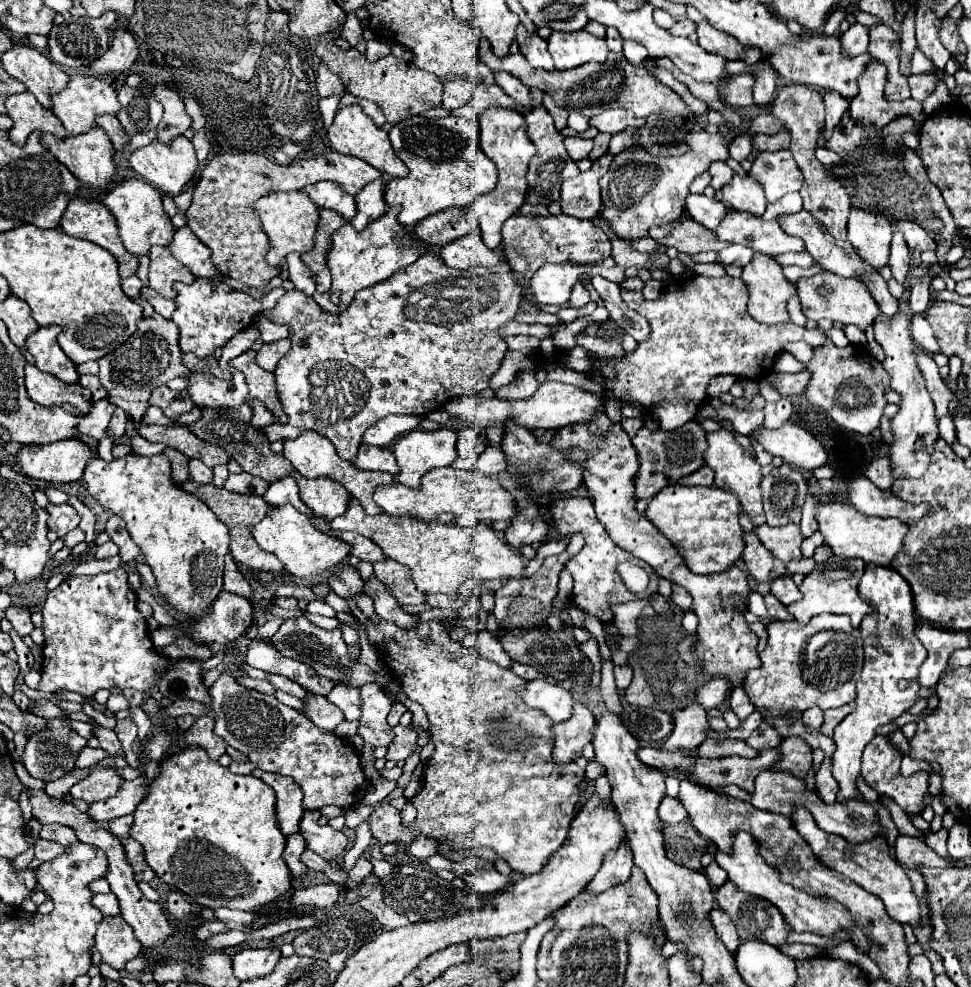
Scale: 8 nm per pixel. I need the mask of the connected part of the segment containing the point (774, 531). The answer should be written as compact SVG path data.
M766 523L755 527L755 535L761 539L765 549L781 559L781 561L793 561L801 559L801 543L803 535L799 531L799 525L785 525L785 527L771 527Z

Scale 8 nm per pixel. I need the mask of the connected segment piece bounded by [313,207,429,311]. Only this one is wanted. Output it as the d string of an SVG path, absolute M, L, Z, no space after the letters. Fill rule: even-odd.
M389 207L389 211L381 219L371 223L363 231L357 231L351 223L345 223L337 233L331 235L333 247L329 251L327 265L333 273L331 293L341 291L341 305L331 303L331 299L329 299L331 293L325 293L325 295L315 293L313 299L325 311L343 311L353 301L357 291L389 279L393 273L405 269L407 265L411 265L413 261L417 261L421 257L421 253L425 253L425 249L429 249L429 245L421 243L417 239L417 235L413 235L413 231L407 231L407 227L403 227L397 221L397 213L399 213L397 207ZM399 233L401 233L401 239L395 239Z

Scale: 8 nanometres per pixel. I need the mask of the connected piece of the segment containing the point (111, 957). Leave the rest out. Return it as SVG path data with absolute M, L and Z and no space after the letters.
M105 917L97 927L95 949L101 953L101 963L123 971L125 963L141 953L141 943L125 919Z

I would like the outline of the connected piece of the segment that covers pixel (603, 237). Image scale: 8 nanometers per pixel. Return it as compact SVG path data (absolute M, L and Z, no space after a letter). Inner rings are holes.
M565 213L559 215L513 215L503 225L503 251L511 265L511 269L519 277L531 279L537 269L541 269L545 263L597 263L607 257L611 257L611 239L607 233L595 225L591 219L577 219ZM547 233L547 239L543 237Z

